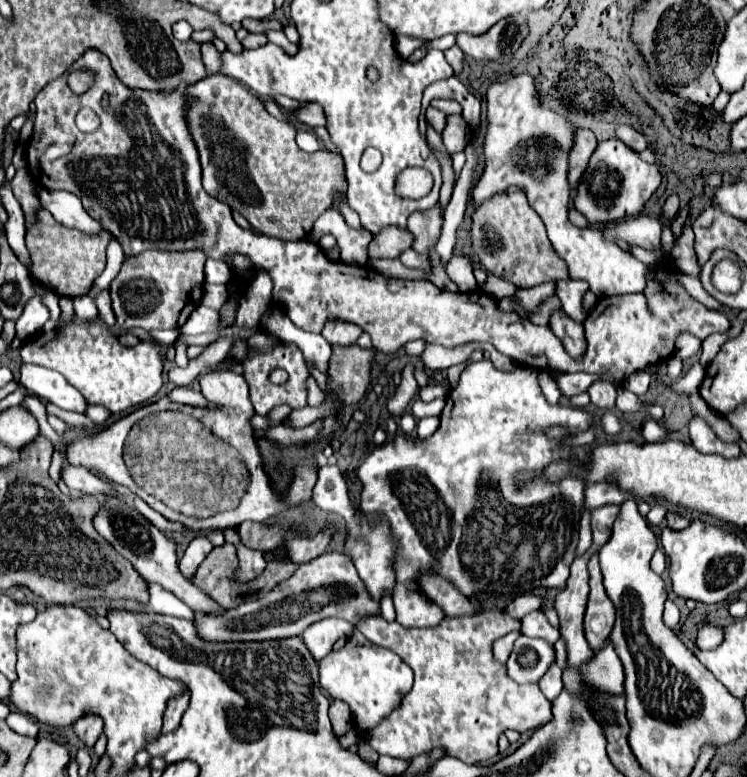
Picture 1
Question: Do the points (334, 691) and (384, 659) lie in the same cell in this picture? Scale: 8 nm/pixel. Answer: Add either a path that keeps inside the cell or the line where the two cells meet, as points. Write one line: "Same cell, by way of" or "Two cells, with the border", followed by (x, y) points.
Same cell, by way of (371, 681)

